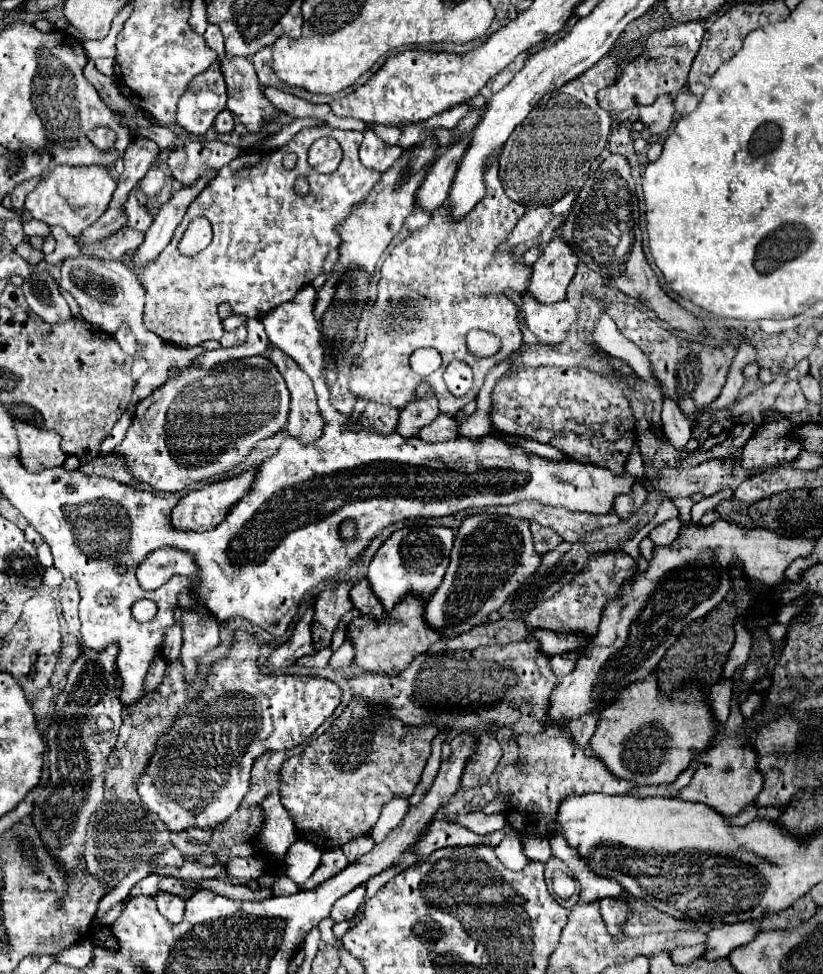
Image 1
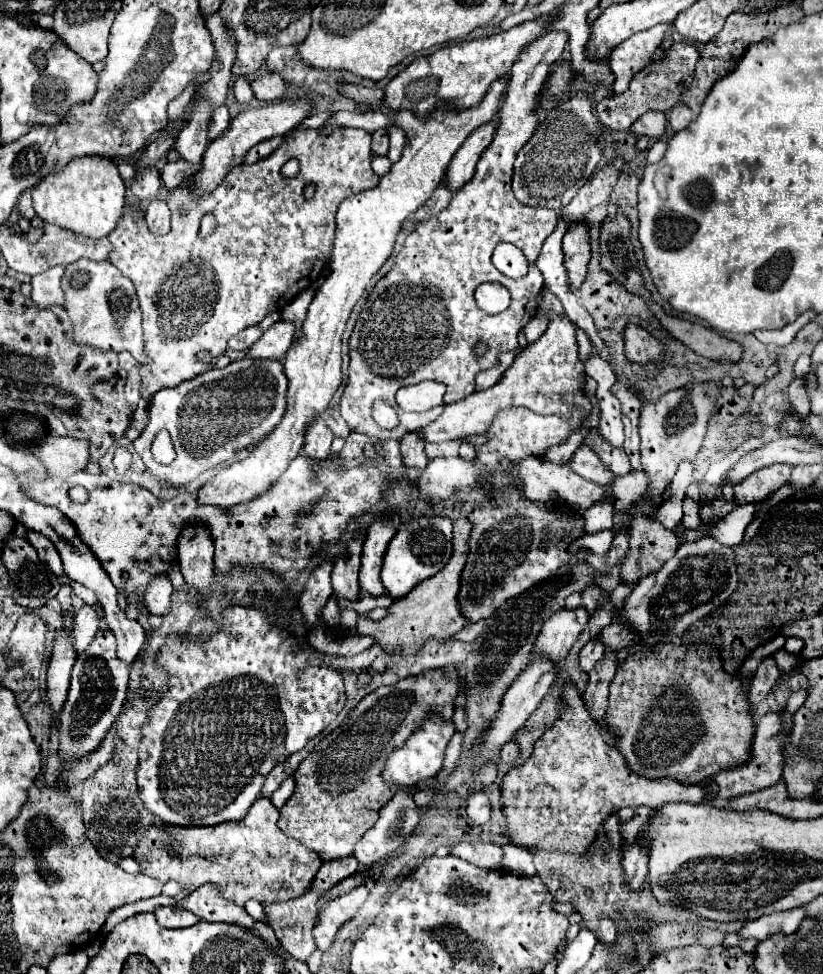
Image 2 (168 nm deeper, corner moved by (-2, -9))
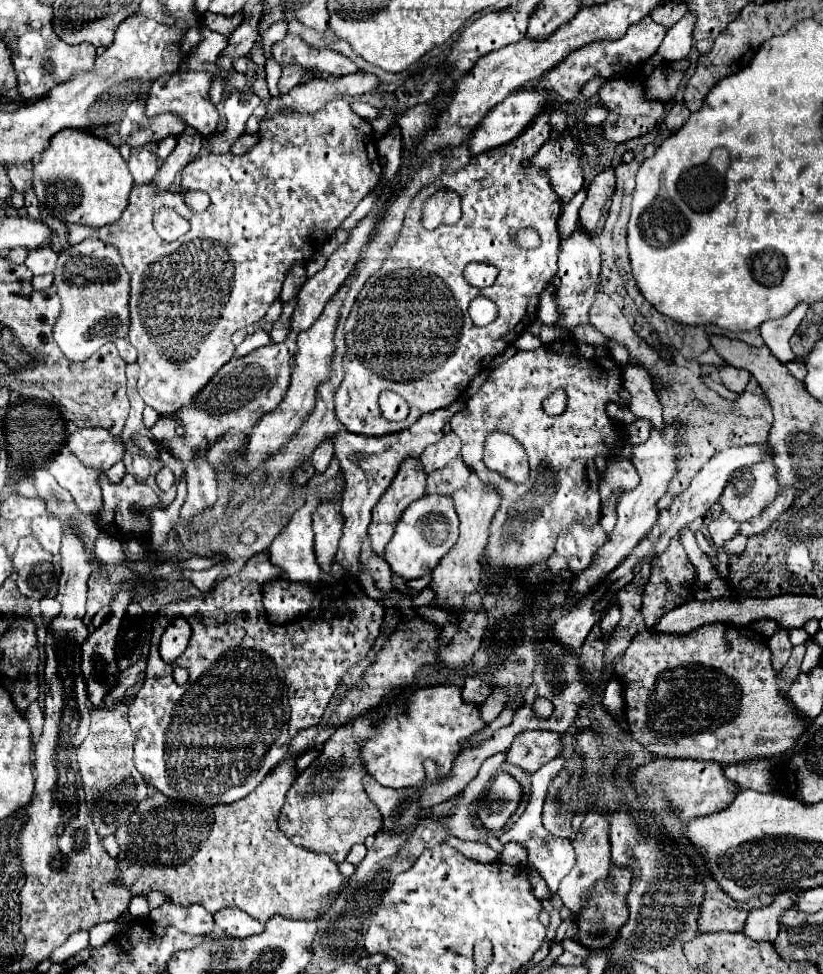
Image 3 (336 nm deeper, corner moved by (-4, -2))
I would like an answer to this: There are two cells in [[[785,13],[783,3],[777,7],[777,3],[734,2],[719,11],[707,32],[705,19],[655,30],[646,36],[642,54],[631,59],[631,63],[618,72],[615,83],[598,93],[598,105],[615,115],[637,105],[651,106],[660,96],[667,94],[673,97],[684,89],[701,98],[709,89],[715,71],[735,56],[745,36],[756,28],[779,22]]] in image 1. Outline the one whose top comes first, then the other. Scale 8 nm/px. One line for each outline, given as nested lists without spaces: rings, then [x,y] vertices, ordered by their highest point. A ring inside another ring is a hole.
[[[734,2],[727,7],[723,7],[715,17],[715,21],[709,25],[709,29],[703,36],[701,46],[694,61],[692,61],[691,69],[688,73],[688,84],[686,89],[696,97],[701,98],[709,89],[711,80],[715,75],[715,71],[731,60],[735,56],[738,49],[742,47],[743,39],[750,32],[754,32],[756,28],[772,24],[785,17],[785,5],[779,3],[743,3]]]
[[[705,19],[676,24],[663,30],[655,30],[646,36],[642,54],[634,59],[623,70],[618,72],[615,83],[598,93],[598,105],[612,115],[633,109],[634,106],[651,106],[665,94],[672,97],[686,89],[688,73],[692,61],[699,52],[705,36]]]

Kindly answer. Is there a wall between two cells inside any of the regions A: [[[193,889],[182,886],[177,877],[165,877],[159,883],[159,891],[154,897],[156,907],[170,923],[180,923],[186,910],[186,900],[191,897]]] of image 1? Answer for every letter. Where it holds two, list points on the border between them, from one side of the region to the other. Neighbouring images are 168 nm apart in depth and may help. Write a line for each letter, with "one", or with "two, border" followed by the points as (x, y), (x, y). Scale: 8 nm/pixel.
A: two, border (159, 890), (173, 892), (186, 899)

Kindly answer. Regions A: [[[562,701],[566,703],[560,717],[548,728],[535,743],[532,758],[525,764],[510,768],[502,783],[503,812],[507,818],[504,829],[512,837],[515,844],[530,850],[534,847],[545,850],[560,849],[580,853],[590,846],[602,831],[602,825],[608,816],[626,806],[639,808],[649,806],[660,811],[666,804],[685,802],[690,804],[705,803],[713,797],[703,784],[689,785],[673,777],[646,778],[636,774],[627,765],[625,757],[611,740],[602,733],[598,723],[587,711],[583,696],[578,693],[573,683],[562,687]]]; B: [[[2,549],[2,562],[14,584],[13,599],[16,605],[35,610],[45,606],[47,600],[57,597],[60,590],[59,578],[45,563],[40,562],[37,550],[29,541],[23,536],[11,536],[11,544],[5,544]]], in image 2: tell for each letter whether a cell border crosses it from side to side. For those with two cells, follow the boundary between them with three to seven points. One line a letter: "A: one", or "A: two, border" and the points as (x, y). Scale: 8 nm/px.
A: one
B: one

